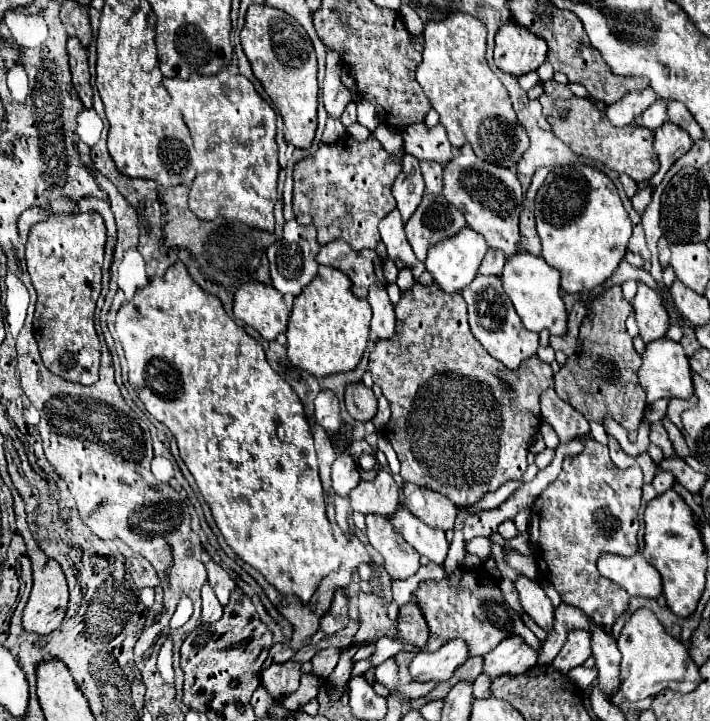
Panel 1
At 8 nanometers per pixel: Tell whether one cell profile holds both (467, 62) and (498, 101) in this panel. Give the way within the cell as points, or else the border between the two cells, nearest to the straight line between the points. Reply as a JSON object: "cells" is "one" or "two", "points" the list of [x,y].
{"cells":"one","points":[[479,85]]}

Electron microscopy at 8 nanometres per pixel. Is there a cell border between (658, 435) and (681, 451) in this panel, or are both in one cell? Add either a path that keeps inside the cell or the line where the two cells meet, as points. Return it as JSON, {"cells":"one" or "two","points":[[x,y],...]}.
{"cells":"two","points":[[663,420],[664,427],[668,432],[670,441],[672,442],[675,451],[675,456]]}

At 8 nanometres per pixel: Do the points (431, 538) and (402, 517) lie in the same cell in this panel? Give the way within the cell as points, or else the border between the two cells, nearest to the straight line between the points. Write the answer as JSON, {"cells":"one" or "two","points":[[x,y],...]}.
{"cells":"one","points":[[419,541]]}

